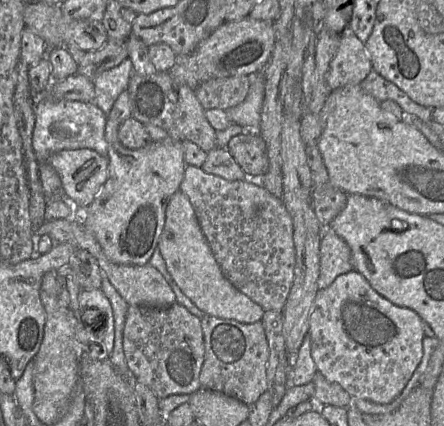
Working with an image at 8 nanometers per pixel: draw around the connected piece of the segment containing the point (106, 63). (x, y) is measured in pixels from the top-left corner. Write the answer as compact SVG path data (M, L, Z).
M126 41L122 43L106 43L94 51L87 51L78 65L77 74L94 80L100 73L119 65L128 57Z

